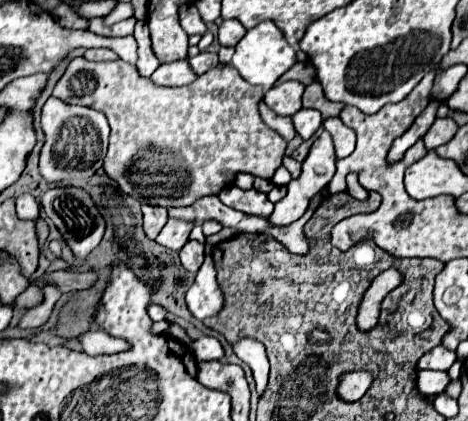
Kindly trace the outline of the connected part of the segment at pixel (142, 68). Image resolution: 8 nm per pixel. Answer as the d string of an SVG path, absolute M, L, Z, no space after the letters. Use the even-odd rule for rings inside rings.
M137 21L135 25L135 33L133 33L135 41L137 41L137 71L141 77L151 77L151 73L159 67L159 61L155 59L155 53L151 51L151 37L149 37L149 29L145 21Z

